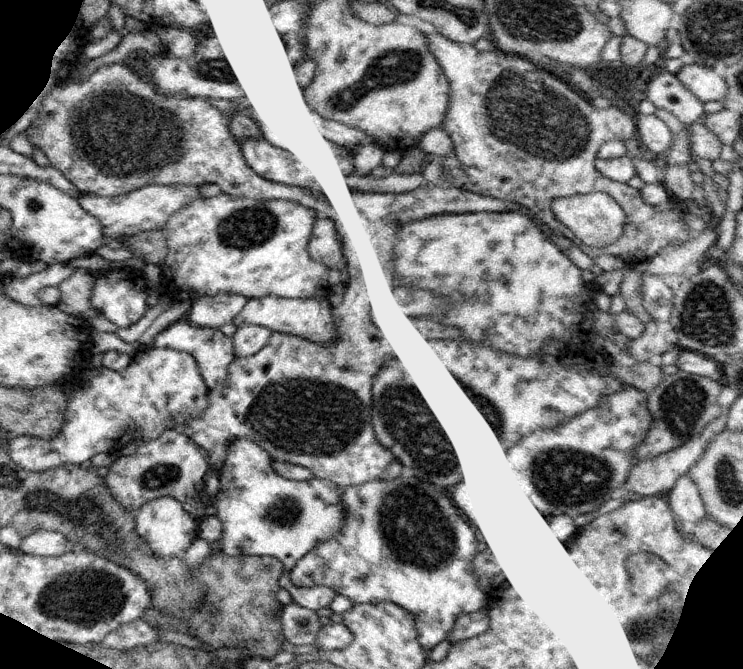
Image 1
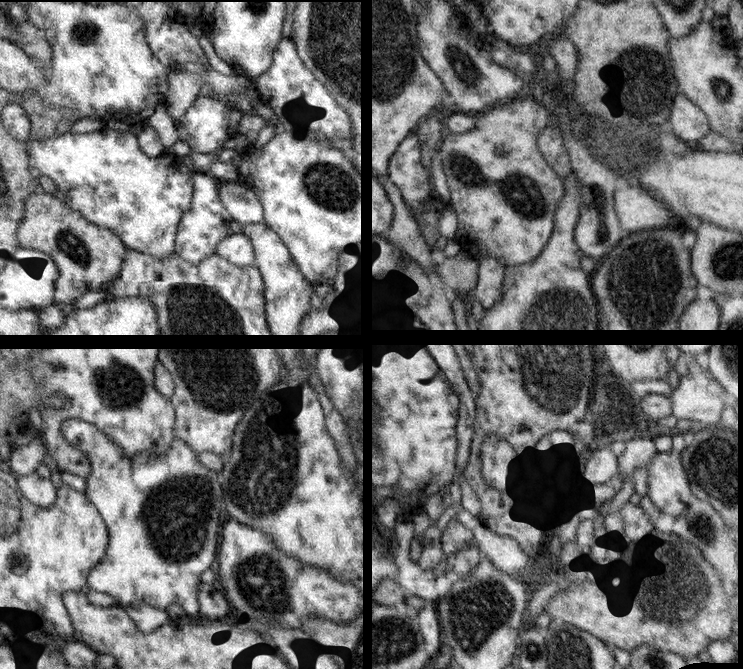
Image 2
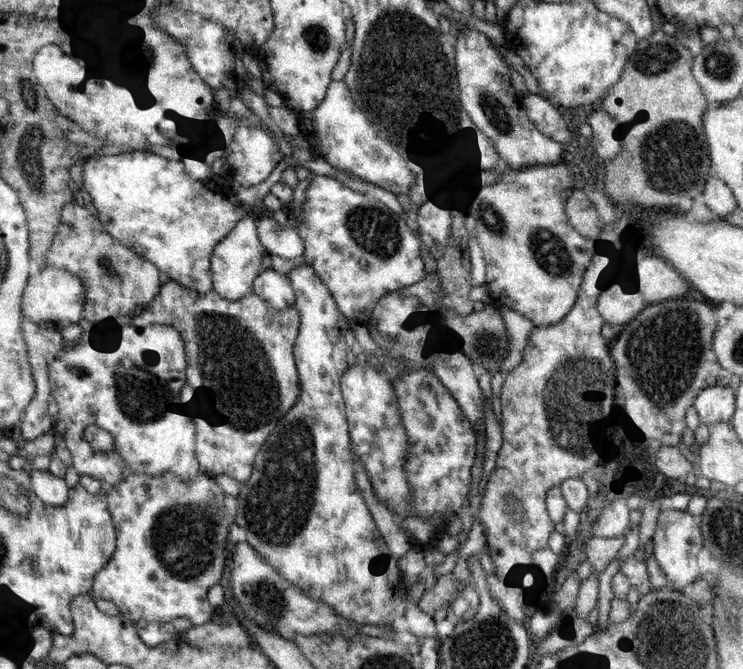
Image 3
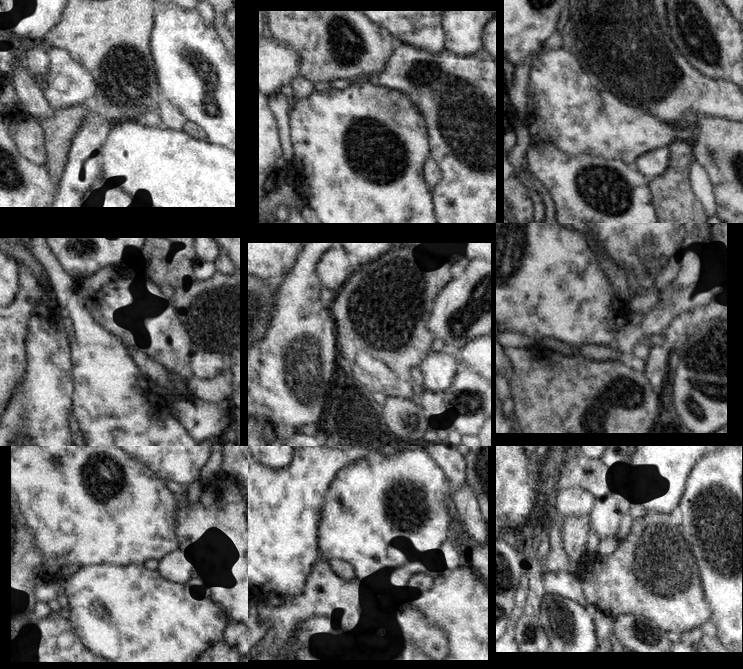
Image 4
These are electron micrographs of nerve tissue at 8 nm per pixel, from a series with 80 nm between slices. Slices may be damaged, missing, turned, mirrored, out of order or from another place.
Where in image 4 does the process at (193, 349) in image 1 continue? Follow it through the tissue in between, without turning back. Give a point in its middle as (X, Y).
(465, 20)

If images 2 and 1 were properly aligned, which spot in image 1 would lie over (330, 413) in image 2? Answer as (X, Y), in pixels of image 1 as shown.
(451, 332)

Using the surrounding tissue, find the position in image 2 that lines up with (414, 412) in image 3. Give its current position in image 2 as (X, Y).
(392, 376)

